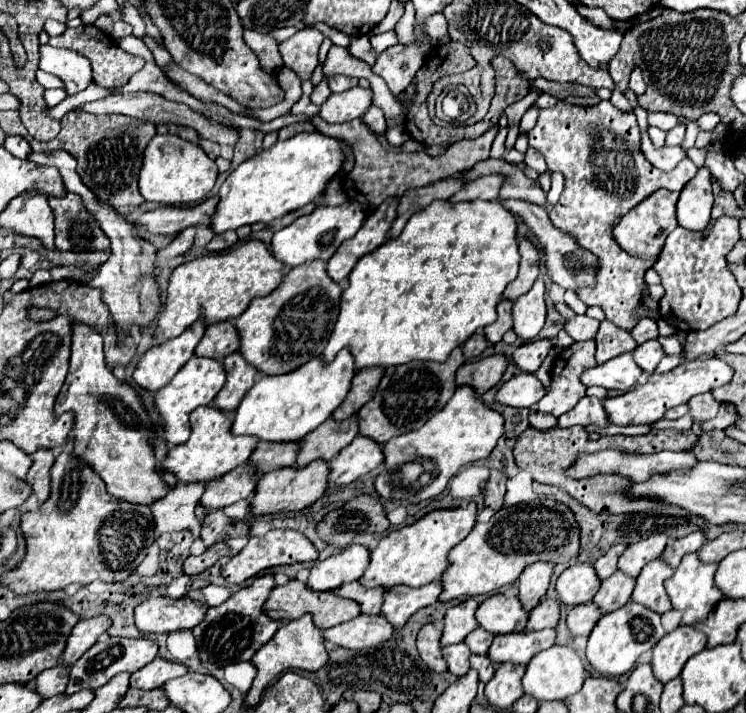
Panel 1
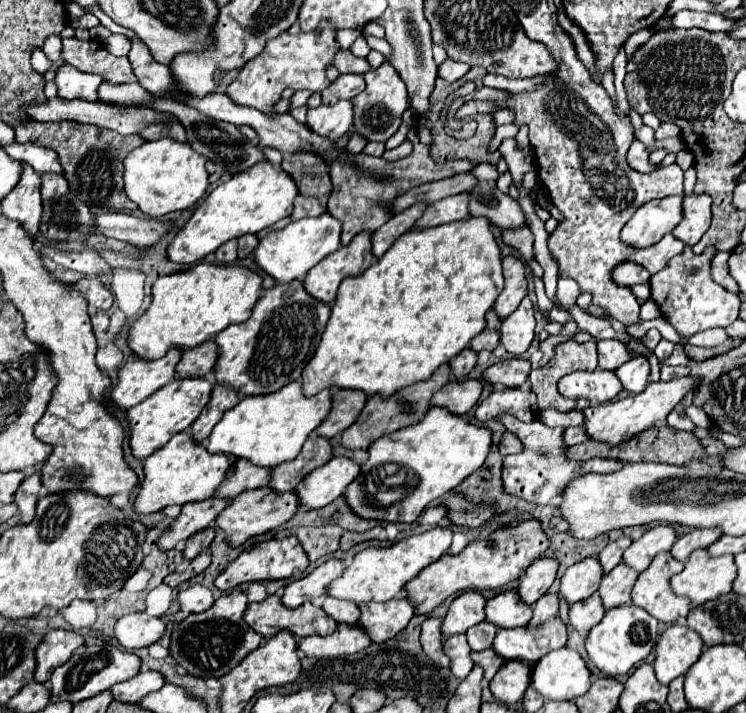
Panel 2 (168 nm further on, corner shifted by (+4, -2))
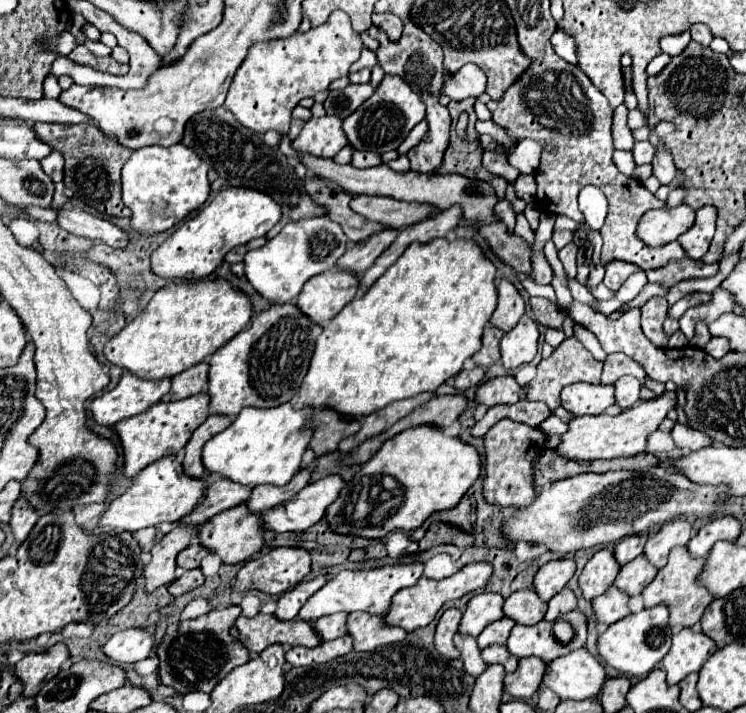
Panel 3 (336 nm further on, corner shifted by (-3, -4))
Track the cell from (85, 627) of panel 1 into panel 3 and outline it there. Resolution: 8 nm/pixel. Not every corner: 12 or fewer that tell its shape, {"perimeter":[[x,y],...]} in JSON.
{"perimeter":[[57,643],[29,653],[15,665],[23,697],[35,697],[55,675],[69,651]]}

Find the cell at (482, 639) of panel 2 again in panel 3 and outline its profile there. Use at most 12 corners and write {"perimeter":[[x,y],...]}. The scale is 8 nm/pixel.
{"perimeter":[[509,617],[487,625],[477,637],[479,647],[507,641],[515,621]]}

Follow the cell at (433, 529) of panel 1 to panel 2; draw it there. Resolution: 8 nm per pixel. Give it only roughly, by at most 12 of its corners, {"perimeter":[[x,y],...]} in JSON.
{"perimeter":[[450,527],[368,547],[328,595],[358,603],[404,597],[448,551]]}

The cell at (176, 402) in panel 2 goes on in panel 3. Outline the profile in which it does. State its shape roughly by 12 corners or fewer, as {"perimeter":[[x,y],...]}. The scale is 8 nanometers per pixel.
{"perimeter":[[207,395],[155,403],[113,425],[123,475],[177,455],[209,417]]}

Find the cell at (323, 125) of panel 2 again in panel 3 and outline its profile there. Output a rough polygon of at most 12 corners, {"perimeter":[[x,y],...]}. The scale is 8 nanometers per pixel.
{"perimeter":[[311,117],[293,149],[335,157],[347,145],[335,117]]}

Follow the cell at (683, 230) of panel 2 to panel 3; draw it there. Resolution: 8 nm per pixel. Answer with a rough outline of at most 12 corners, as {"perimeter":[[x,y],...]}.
{"perimeter":[[701,207],[693,227],[677,239],[689,259],[707,253],[717,209]]}

